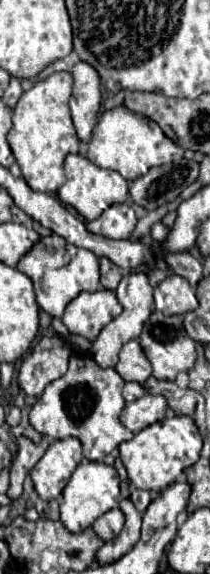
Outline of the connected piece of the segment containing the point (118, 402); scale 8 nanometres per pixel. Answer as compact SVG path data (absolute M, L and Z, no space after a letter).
M73 353L69 371L45 387L45 393L29 411L29 421L41 435L53 441L77 437L83 445L83 455L89 461L101 461L119 443L133 437L119 421L119 413L125 407L125 399L121 397L123 385L125 381L115 369L101 369L89 353Z

